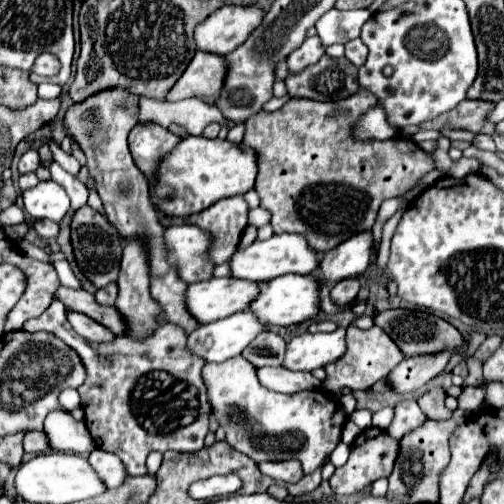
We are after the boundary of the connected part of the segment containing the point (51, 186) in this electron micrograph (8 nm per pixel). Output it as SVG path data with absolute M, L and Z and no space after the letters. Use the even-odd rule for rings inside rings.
M54 180L40 182L38 186L26 190L24 194L24 208L32 218L48 218L60 222L64 214L70 210L70 198L60 184Z

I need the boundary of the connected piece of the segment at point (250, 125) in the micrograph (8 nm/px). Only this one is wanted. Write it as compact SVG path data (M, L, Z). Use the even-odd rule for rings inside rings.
M358 90L356 94L338 102L316 102L308 98L290 98L276 112L258 112L246 122L244 146L250 146L260 156L260 170L254 190L260 194L260 206L272 212L272 228L276 234L300 232L308 238L314 250L326 250L326 244L340 244L350 236L370 230L374 226L378 208L384 200L402 196L418 184L422 176L436 168L432 156L424 154L416 142L402 138L380 140L360 140L354 136L354 126L364 112L378 106L376 96L368 90ZM300 118L314 118L322 124L298 124Z

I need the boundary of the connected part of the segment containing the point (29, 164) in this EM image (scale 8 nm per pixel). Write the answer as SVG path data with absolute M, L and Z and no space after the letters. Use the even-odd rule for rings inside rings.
M26 150L18 162L18 170L20 174L26 174L26 172L36 172L36 168L40 166L40 158L38 158L38 152L36 150Z

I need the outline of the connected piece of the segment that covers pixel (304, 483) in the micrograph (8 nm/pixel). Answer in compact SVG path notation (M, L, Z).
M316 470L314 474L308 474L304 476L298 484L284 484L288 488L288 494L290 496L304 496L312 490L316 490L320 486L320 470Z

